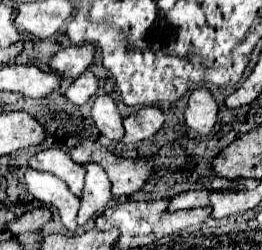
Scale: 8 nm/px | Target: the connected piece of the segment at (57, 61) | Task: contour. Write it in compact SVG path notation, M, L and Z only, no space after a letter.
M94 45L66 47L52 57L50 69L60 73L62 77L78 77L80 73L84 73L90 67L94 53L96 53Z

